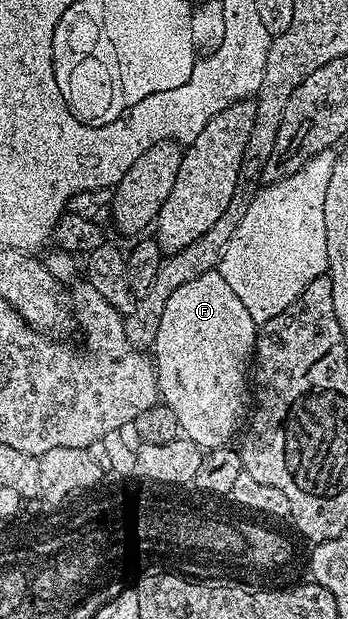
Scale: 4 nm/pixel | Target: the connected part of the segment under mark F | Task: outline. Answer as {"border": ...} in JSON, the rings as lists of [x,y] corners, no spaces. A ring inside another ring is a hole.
{"border":[[[219,270],[202,273],[186,285],[174,289],[166,309],[162,309],[162,321],[158,321],[158,333],[154,344],[156,380],[163,402],[178,417],[181,432],[195,441],[201,449],[223,447],[233,442],[240,418],[244,415],[244,398],[250,389],[250,368],[256,354],[258,324],[246,313],[246,305],[238,301],[234,289],[226,285]]]}

